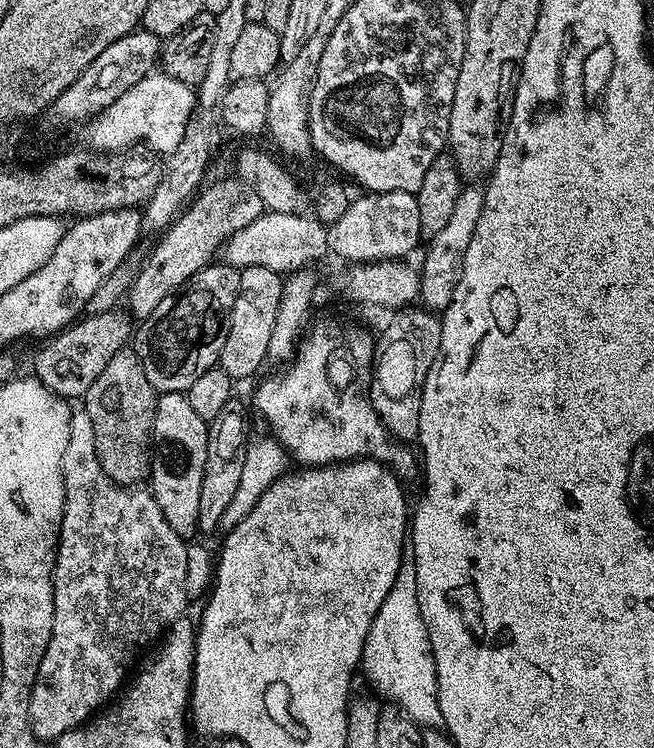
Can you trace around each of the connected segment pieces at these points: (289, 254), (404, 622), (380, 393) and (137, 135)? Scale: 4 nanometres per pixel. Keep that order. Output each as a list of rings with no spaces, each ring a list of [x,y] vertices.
[[[265,212],[246,230],[238,230],[229,240],[224,241],[222,249],[223,263],[232,268],[249,268],[250,266],[262,266],[266,270],[274,270],[281,274],[288,274],[293,271],[304,260],[308,252],[308,239],[312,232],[308,224],[303,220],[303,215],[291,212]]]
[[[406,558],[400,563],[398,578],[394,578],[394,586],[390,594],[386,594],[386,602],[382,602],[374,622],[371,623],[370,632],[364,640],[360,672],[377,689],[374,690],[381,697],[390,698],[390,702],[394,703],[395,707],[408,716],[413,723],[428,730],[443,725],[442,710],[438,710],[438,674],[434,666],[434,654],[430,646],[426,622],[418,606],[416,567],[411,558]]]
[[[409,306],[391,313],[392,321],[384,328],[384,333],[378,336],[374,344],[372,357],[372,388],[369,390],[372,399],[372,409],[378,414],[382,426],[397,440],[412,442],[420,435],[418,422],[420,421],[420,407],[422,406],[422,390],[426,378],[436,361],[436,355],[440,353],[440,339],[442,338],[442,326],[440,316],[428,311],[423,306]]]
[[[153,70],[108,109],[91,118],[87,125],[88,140],[92,143],[89,145],[101,154],[127,152],[137,146],[143,146],[156,154],[173,152],[178,142],[182,142],[188,122],[197,108],[198,96],[193,85],[178,82],[162,70]]]

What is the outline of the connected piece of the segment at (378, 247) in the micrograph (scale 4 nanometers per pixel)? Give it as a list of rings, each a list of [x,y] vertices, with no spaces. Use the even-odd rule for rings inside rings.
[[[369,191],[368,196],[360,196],[349,203],[346,214],[336,224],[327,229],[328,248],[337,252],[344,262],[377,262],[398,260],[407,257],[407,252],[412,252],[422,244],[420,234],[420,219],[418,218],[418,202],[411,192],[374,192]]]

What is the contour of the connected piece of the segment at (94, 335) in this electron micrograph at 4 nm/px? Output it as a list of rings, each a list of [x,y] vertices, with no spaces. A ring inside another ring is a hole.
[[[127,311],[85,315],[62,332],[56,333],[32,360],[34,376],[46,387],[63,398],[82,398],[94,386],[98,374],[106,370],[110,358],[118,354],[133,339],[134,320]]]

